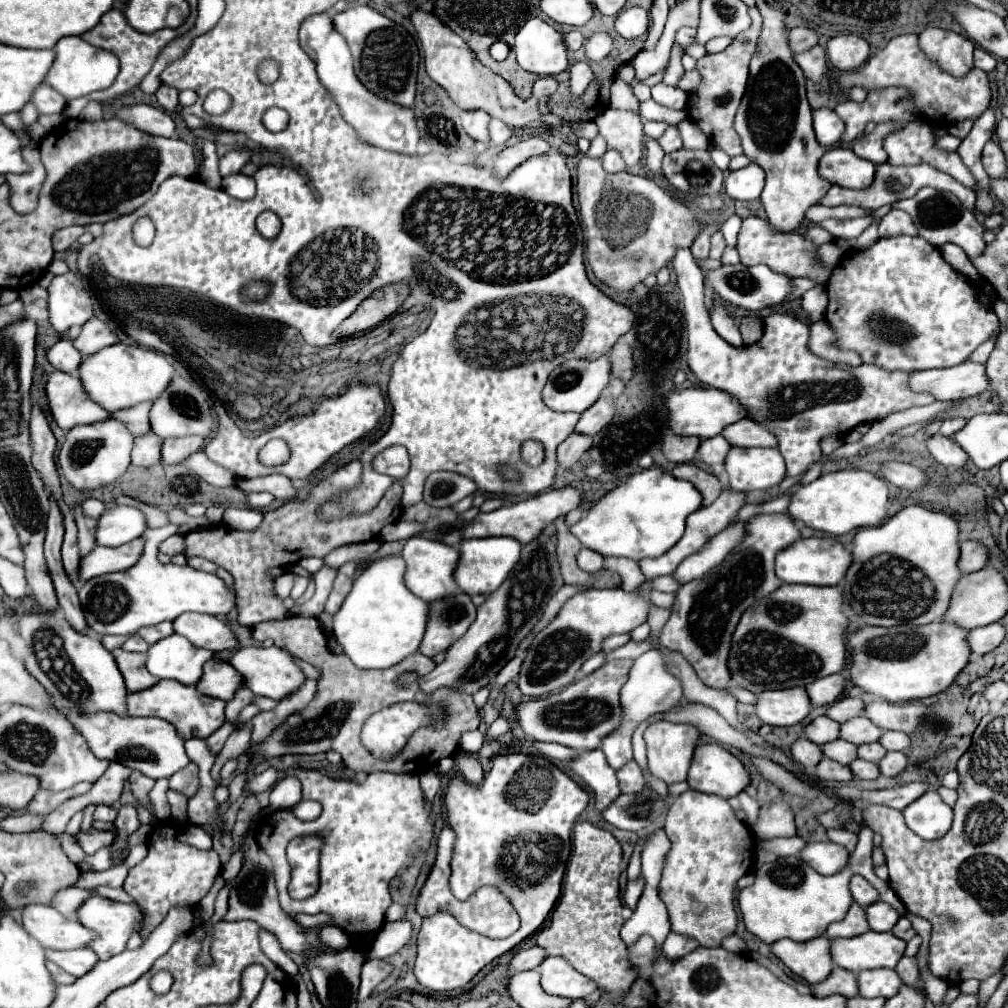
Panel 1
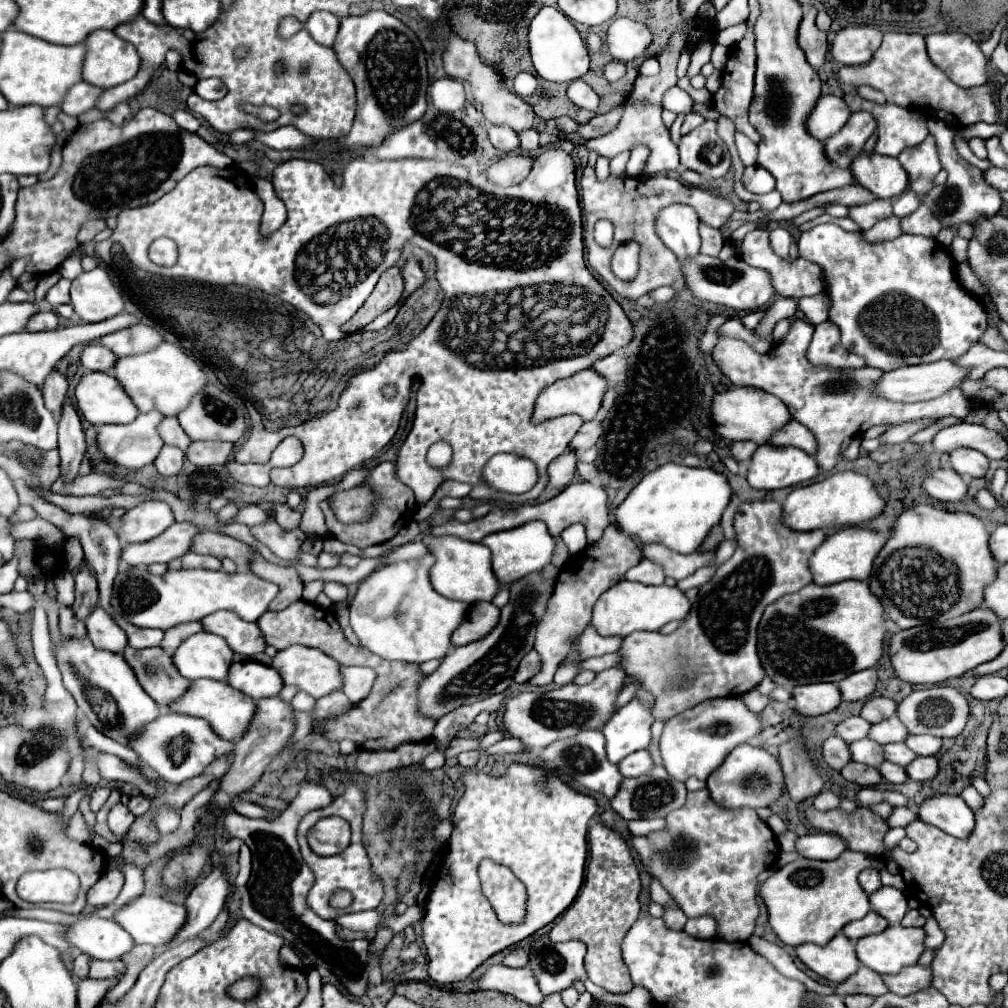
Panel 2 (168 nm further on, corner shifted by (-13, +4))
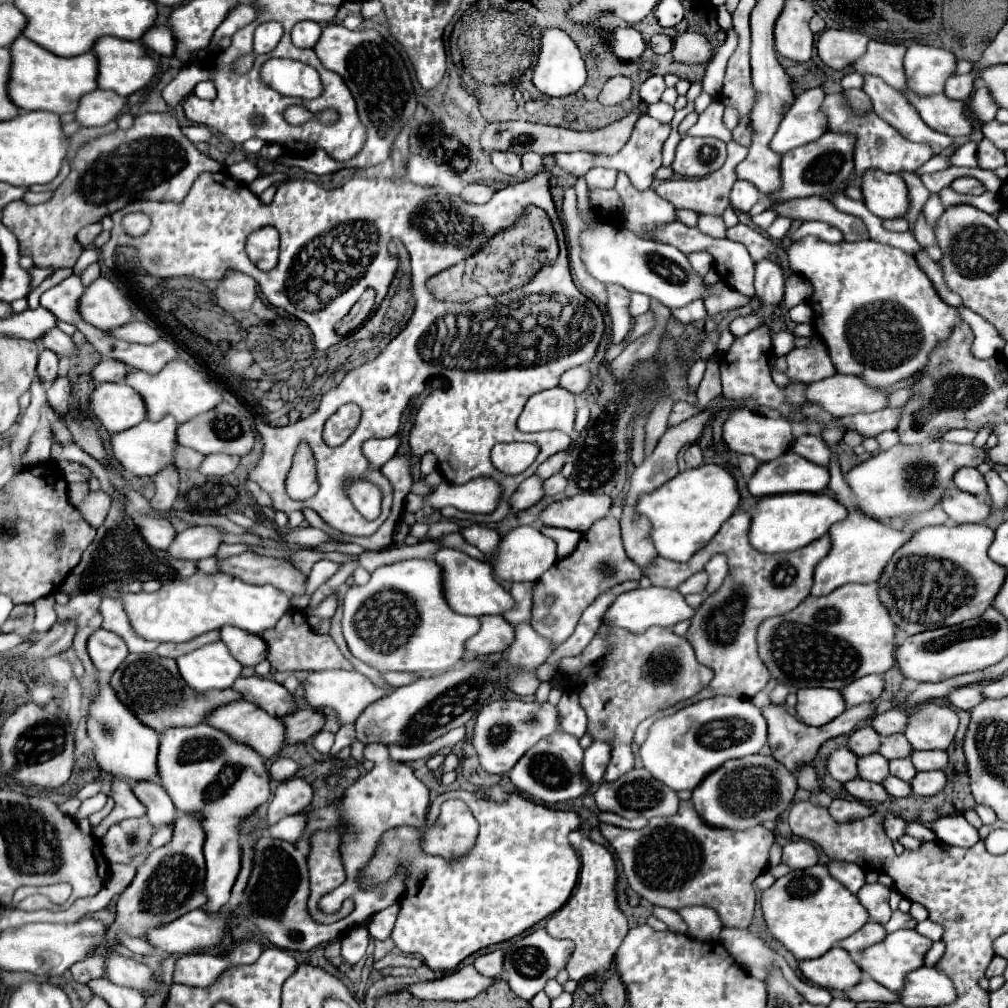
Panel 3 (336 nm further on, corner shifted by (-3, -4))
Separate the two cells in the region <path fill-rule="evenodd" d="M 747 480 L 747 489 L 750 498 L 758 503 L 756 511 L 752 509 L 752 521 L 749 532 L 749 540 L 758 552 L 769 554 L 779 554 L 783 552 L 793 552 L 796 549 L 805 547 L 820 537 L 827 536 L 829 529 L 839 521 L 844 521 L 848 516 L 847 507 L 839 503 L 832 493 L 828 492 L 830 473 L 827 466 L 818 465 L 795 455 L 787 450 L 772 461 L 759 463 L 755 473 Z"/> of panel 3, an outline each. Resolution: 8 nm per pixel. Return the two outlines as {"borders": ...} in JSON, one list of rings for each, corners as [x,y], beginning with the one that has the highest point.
{"borders":[[[[787,450],[772,461],[766,463],[759,463],[755,473],[747,480],[747,489],[750,498],[756,497],[754,500],[761,499],[770,495],[788,494],[794,492],[801,493],[820,493],[825,492],[829,486],[830,473],[827,466],[818,465],[795,455]]],[[[794,492],[770,495],[756,501],[756,511],[752,509],[749,540],[758,552],[779,554],[793,552],[805,547],[820,537],[827,536],[829,529],[848,516],[847,507],[839,503],[832,493]]]]}

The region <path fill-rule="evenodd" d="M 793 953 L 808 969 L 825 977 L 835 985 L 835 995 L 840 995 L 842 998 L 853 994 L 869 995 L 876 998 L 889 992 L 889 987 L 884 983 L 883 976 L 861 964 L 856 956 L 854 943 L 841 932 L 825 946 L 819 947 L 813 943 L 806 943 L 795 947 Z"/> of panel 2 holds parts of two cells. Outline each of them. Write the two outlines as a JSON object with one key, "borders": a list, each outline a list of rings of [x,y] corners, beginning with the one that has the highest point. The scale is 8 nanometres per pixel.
{"borders":[[[[841,932],[825,946],[806,943],[795,947],[793,953],[808,969],[825,977],[833,985],[845,981],[862,966],[854,943]]],[[[866,966],[859,967],[851,977],[835,985],[835,995],[847,997],[847,995],[862,994],[876,998],[889,992],[889,987],[879,975]]]]}

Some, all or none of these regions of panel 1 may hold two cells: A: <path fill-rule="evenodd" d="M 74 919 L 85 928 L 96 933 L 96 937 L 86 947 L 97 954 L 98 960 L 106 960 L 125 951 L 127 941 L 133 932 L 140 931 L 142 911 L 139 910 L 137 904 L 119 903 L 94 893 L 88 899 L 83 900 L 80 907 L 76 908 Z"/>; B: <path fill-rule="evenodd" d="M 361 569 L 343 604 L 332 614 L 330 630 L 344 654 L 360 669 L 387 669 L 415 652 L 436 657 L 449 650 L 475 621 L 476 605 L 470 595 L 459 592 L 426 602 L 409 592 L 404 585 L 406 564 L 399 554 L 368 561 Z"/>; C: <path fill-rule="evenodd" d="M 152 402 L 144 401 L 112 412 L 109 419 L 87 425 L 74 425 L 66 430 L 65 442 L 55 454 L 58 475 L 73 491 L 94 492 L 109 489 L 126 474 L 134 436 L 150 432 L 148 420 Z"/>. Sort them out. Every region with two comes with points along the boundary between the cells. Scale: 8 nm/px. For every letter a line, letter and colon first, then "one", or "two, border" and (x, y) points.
A: one
B: two, border (428, 602), (425, 629), (417, 647), (418, 651)
C: two, border (110, 418), (115, 418), (121, 422), (133, 436)

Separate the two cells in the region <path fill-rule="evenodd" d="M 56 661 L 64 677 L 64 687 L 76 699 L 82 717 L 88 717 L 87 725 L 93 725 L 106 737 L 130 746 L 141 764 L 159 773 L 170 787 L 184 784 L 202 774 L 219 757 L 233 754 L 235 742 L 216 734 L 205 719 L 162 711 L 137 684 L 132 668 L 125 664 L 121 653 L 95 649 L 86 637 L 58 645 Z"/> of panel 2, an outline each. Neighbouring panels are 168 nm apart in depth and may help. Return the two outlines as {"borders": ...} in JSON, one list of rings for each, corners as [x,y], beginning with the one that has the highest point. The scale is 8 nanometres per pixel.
{"borders":[[[[86,637],[58,645],[56,661],[64,677],[64,687],[76,699],[76,705],[82,709],[82,717],[88,717],[87,725],[93,725],[110,739],[129,745],[131,740],[143,734],[147,724],[162,714],[159,705],[137,684],[132,668],[125,664],[121,653],[95,649],[92,641]]],[[[162,711],[155,721],[147,724],[143,734],[138,739],[131,740],[128,746],[137,753],[142,765],[148,770],[155,770],[170,787],[175,787],[202,774],[219,757],[233,754],[235,742],[216,734],[205,719]]]]}

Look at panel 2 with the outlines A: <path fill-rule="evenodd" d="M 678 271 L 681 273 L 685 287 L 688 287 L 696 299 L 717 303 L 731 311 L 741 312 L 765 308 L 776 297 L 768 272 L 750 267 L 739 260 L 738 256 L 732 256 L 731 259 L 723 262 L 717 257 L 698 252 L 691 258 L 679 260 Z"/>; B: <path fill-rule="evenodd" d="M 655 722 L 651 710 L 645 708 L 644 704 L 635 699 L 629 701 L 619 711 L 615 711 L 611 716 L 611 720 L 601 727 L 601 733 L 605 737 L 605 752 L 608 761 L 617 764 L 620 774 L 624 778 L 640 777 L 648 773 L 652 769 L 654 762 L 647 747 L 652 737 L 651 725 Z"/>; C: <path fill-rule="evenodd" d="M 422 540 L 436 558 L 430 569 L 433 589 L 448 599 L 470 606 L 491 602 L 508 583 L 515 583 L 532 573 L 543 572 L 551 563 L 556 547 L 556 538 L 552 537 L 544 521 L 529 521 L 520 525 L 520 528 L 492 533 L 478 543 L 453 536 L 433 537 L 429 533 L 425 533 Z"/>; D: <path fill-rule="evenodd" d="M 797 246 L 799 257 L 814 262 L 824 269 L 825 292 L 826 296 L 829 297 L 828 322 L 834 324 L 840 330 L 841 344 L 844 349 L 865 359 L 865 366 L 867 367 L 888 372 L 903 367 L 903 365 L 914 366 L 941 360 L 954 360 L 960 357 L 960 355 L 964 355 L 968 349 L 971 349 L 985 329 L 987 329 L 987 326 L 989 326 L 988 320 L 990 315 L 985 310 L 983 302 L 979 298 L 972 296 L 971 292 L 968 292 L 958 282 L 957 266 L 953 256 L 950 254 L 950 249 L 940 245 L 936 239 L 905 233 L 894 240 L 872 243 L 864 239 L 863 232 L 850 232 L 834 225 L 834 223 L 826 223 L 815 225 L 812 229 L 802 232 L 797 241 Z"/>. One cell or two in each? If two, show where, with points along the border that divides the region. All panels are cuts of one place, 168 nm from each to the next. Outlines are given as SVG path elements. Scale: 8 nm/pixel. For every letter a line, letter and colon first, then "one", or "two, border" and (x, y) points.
A: one
B: two, border (646, 750), (640, 749), (631, 752), (617, 764)
C: two, border (480, 542), (491, 553), (493, 573), (503, 585)
D: one

